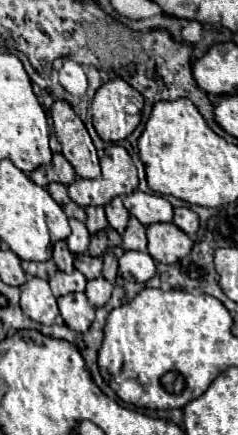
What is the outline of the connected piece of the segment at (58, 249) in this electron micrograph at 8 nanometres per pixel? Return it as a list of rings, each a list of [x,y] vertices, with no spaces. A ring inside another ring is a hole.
[[[63,240],[53,246],[53,260],[61,272],[73,272],[73,254]]]

